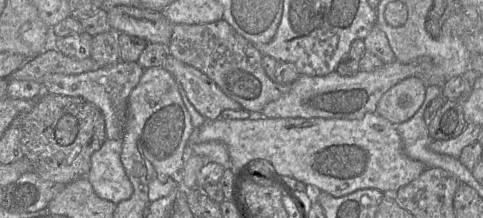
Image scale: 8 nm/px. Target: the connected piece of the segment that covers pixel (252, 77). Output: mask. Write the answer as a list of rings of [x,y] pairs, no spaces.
[[[223,19],[212,23],[176,24],[166,47],[172,57],[207,75],[226,96],[252,115],[260,114],[268,103],[291,89],[291,84],[276,83],[266,74],[263,55]]]

